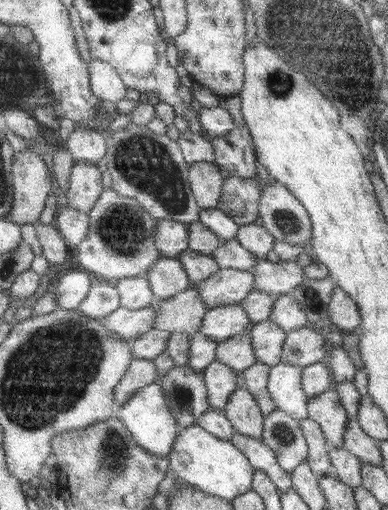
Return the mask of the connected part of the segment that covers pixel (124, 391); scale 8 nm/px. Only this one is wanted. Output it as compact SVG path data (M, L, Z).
M135 358L132 361L131 368L120 382L115 391L115 400L118 406L122 406L144 386L149 386L159 380L158 370L152 360Z

